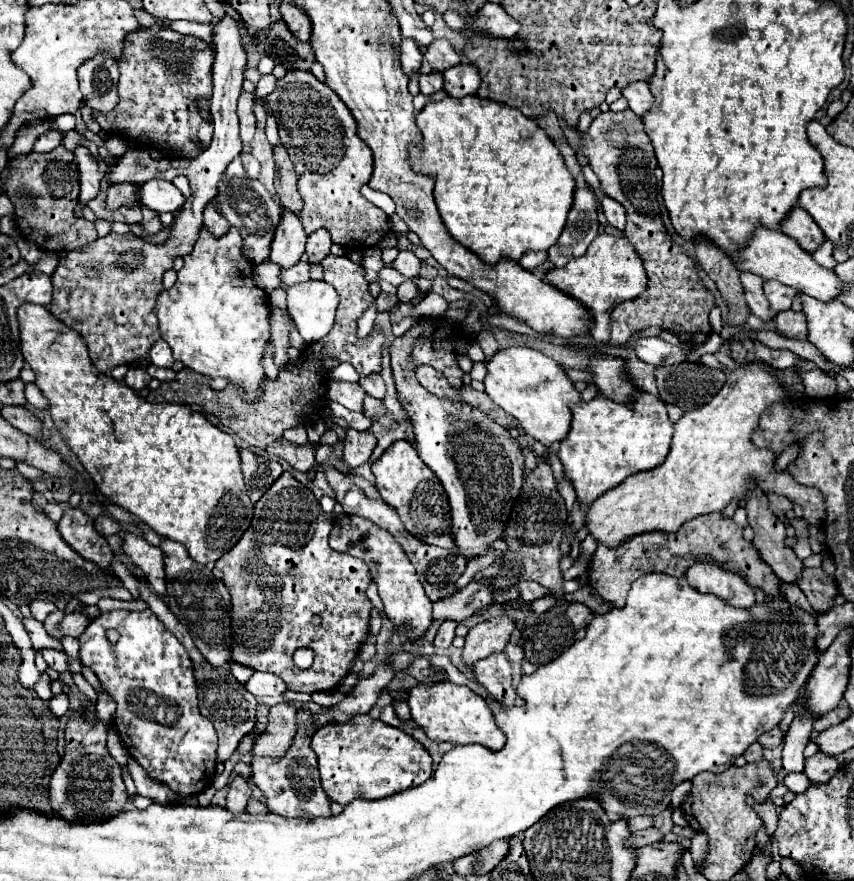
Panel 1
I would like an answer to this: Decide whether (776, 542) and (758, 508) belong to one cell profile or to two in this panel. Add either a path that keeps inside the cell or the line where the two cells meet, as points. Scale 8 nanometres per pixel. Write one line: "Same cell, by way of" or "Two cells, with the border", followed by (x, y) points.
Same cell, by way of (766, 525)

